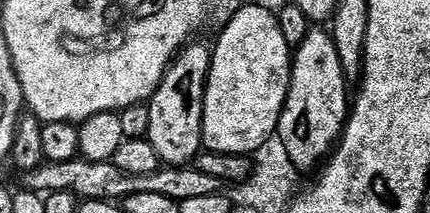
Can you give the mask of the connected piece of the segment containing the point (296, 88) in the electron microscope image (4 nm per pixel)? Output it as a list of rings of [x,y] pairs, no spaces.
[[[311,30],[304,40],[293,49],[290,66],[290,89],[286,95],[286,105],[282,108],[282,117],[276,133],[276,136],[283,140],[284,147],[288,150],[288,156],[292,160],[292,165],[297,168],[299,173],[304,174],[304,172],[310,171],[313,173],[333,153],[338,137],[341,136],[342,129],[346,126],[348,115],[346,87],[348,87],[348,81],[340,66],[340,54],[336,54],[336,46],[329,31]]]

